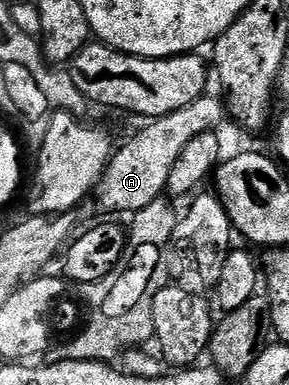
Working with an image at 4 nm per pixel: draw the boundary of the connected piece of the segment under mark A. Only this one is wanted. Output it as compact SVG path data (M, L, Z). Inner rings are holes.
M204 95L186 103L184 107L163 115L160 119L144 122L143 128L111 156L110 163L103 170L98 186L93 192L93 199L99 202L103 211L130 211L136 213L145 209L155 198L162 196L167 189L169 169L177 157L197 137L206 131L215 131L218 123L225 119L225 103L222 98Z

